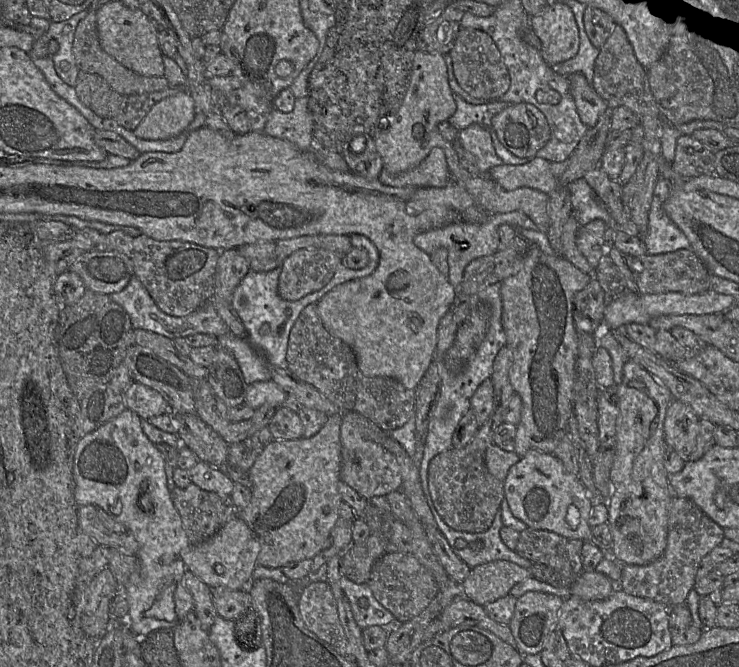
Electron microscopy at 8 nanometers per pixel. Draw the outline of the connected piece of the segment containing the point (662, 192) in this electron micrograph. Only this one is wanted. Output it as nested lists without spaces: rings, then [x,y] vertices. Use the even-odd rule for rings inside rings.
[[[659,177],[649,212],[648,228],[642,241],[650,255],[672,253],[680,249],[691,249],[685,234],[667,216],[663,205],[669,195],[666,180]]]

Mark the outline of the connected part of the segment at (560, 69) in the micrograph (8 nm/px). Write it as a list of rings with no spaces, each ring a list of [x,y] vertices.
[[[562,3],[562,5],[570,8],[574,14],[579,30],[579,50],[573,58],[554,66],[552,69],[556,73],[566,77],[574,73],[581,73],[586,77],[587,81],[592,84],[595,61],[599,54],[599,49],[591,43],[585,32],[583,23],[584,8],[575,3]]]

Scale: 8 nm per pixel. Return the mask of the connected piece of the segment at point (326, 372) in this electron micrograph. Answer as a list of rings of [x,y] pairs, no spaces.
[[[317,303],[307,305],[295,321],[287,346],[287,369],[315,387],[342,411],[355,411],[383,430],[404,425],[415,411],[415,391],[390,377],[365,376],[357,366],[352,349],[323,326]]]

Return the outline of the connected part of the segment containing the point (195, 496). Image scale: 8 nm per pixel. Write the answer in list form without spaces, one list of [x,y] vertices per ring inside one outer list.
[[[190,483],[185,488],[175,487],[171,491],[173,504],[178,511],[184,530],[191,545],[200,544],[212,537],[221,527],[223,527],[234,515],[238,514],[230,496],[219,495],[201,489],[197,485]]]

